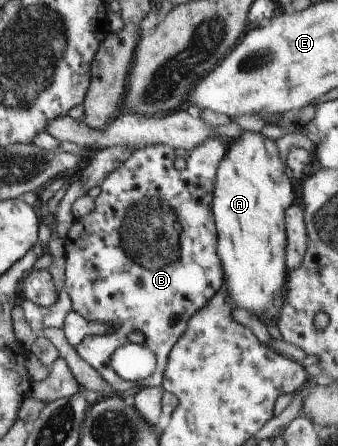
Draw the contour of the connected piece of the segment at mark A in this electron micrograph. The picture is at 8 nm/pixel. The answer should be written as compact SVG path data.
M243 131L242 135L233 140L226 142L226 153L223 160L217 165L216 177L214 182L214 189L212 192L212 201L210 204L211 214L214 220L214 231L215 231L215 252L216 257L220 262L220 269L222 272L222 289L224 290L224 299L230 302L232 309L245 309L247 313L251 313L253 317L258 318L262 321L262 316L265 312L269 311L275 303L275 297L277 295L283 295L287 270L285 264L286 259L286 232L284 229L284 214L286 210L292 205L294 198L293 189L289 179L283 173L283 159L279 159L277 156L277 149L274 145L274 141L270 141L261 137L259 133L251 133Z

